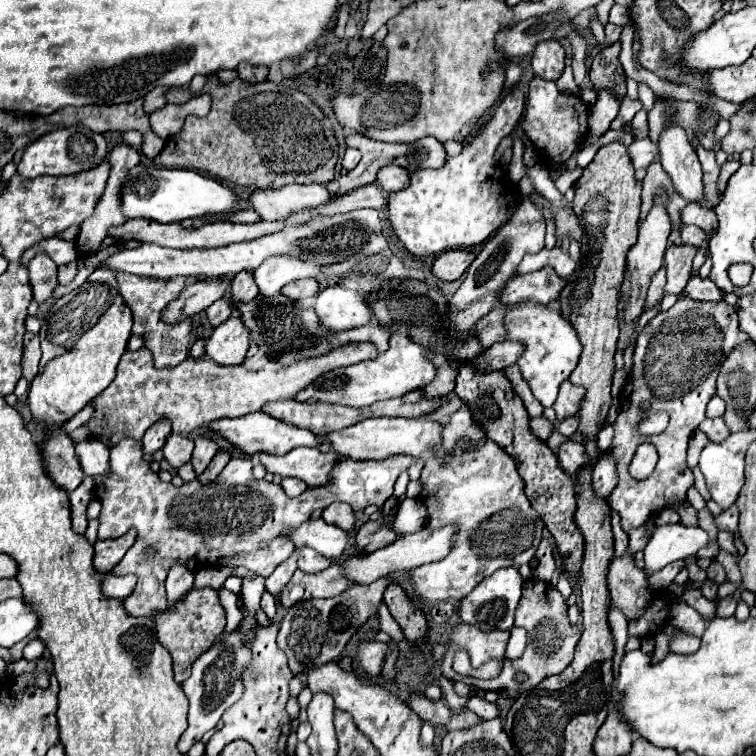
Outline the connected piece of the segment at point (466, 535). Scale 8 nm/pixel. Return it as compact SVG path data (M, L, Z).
M486 441L478 451L468 455L430 455L420 481L424 483L422 499L428 509L428 527L442 527L444 523L452 523L458 531L456 543L452 543L452 551L442 561L416 567L408 573L414 593L420 601L434 603L444 599L462 599L494 571L502 567L520 567L524 563L530 563L530 559L536 555L544 523L524 495L524 481L516 471L514 459L496 443Z

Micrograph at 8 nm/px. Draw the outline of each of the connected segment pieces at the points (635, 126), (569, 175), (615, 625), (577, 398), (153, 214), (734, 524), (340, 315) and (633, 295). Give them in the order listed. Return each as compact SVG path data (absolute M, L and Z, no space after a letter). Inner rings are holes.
M644 109L640 113L636 113L636 117L632 119L630 127L632 127L634 139L644 139L648 135L648 123L646 123L646 111Z
M578 167L578 169L568 169L558 181L556 181L556 187L558 187L558 191L560 193L566 193L578 179L580 179L580 175L582 175L582 167Z
M610 607L608 613L610 619L610 629L614 635L614 645L616 645L616 653L614 653L614 673L618 673L618 665L622 661L624 655L624 647L626 647L626 639L628 639L628 619L622 615L622 611L618 611L616 607Z
M566 379L566 381L560 385L558 399L556 399L556 403L554 403L556 419L558 419L558 421L564 421L564 419L568 419L568 417L578 415L578 409L580 409L582 399L584 399L584 387L572 385L572 383Z
M136 165L128 171L122 183L122 213L128 219L154 219L158 223L182 223L186 219L210 217L234 209L238 197L220 181L188 169L164 169Z
M736 505L728 507L728 509L722 511L718 517L714 517L714 521L716 521L716 527L718 527L718 529L734 533L734 531L738 529L738 507L736 507Z
M340 285L328 287L316 295L316 313L322 325L330 331L354 329L372 319L372 309L368 299L358 293L344 289Z
M660 193L654 201L654 209L648 213L646 221L640 223L636 245L628 251L628 275L630 275L632 291L630 291L628 303L624 305L624 321L626 323L634 323L644 313L648 283L650 283L652 275L662 267L662 259L664 259L664 251L668 247L668 235L670 235L670 219L666 213L666 203L668 203L668 195Z

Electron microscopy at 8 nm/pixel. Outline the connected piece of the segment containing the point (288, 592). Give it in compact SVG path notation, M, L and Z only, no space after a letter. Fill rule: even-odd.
M332 563L328 569L324 569L316 575L306 575L304 571L296 569L292 579L280 591L278 599L280 599L280 605L288 609L294 603L304 601L304 599L340 595L340 591L344 591L350 585L354 585L354 583L342 577L338 563Z

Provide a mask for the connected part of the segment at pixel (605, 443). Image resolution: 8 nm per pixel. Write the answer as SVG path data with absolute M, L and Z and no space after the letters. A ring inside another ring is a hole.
M608 425L608 427L604 427L604 429L600 431L600 435L598 435L598 449L600 449L602 453L610 449L612 437L614 437L614 431L612 431L612 427L610 427L610 425Z

